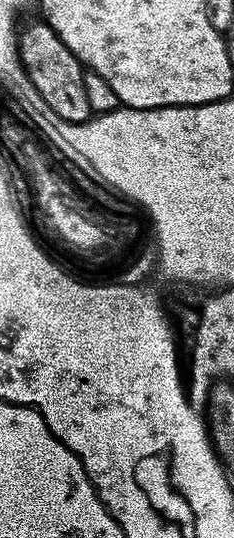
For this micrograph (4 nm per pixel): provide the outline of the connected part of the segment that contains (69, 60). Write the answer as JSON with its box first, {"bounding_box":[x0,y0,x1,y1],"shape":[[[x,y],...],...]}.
{"bounding_box":[18,20,93,122],"shape":[[[37,20],[28,27],[21,29],[18,34],[20,43],[20,60],[24,64],[24,69],[28,71],[28,78],[38,88],[38,96],[50,104],[50,108],[62,120],[67,122],[86,122],[93,117],[90,108],[90,100],[86,100],[86,84],[84,76],[85,67],[80,65],[80,61],[62,44],[62,40],[47,22]]]}

